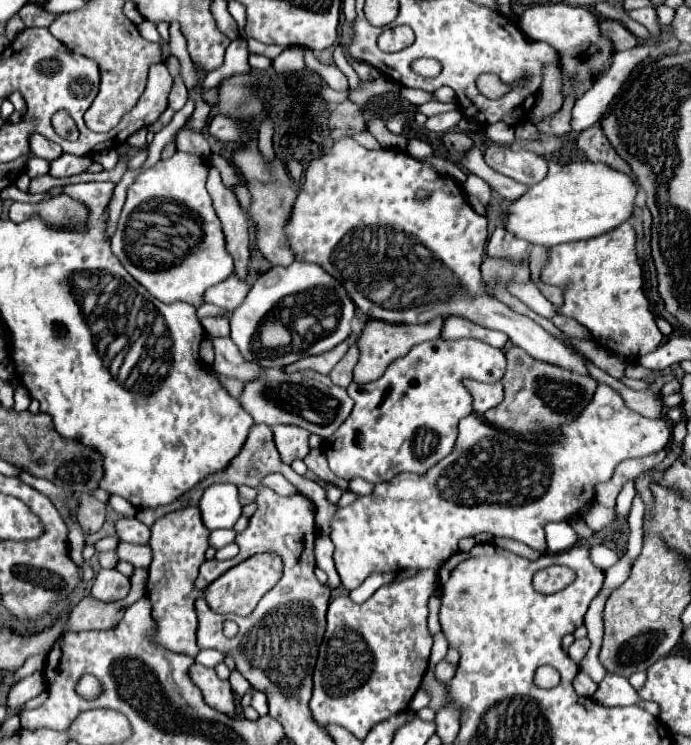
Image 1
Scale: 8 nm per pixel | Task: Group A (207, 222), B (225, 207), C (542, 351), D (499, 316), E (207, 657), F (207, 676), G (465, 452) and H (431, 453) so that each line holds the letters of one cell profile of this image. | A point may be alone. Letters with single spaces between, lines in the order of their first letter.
A
B
C D
E
F
G
H

